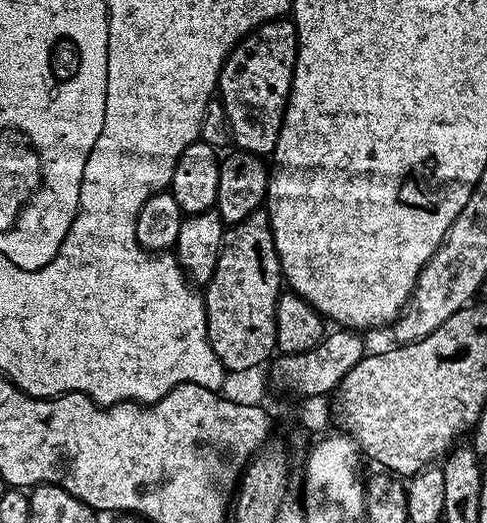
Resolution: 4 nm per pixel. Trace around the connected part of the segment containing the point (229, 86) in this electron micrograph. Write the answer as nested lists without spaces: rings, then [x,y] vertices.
[[[291,19],[266,21],[246,37],[242,37],[231,53],[223,61],[219,72],[217,99],[225,107],[225,115],[229,119],[231,140],[236,150],[245,153],[256,153],[261,158],[274,154],[279,132],[283,126],[283,113],[287,109],[287,96],[291,93],[291,80],[297,63],[299,36],[295,30],[295,22]]]

